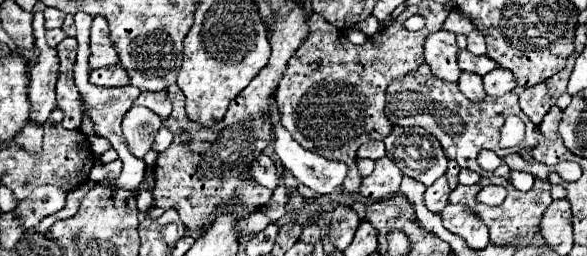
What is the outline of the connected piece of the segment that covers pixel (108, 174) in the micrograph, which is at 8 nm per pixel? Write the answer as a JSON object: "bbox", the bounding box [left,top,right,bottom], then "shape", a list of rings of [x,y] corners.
{"bbox":[89,158,121,184],"shape":[[[119,158],[109,162],[109,164],[96,163],[89,174],[89,180],[95,180],[95,182],[103,182],[103,180],[109,180],[111,184],[114,184],[115,180],[119,178],[121,174],[121,162]]]}

